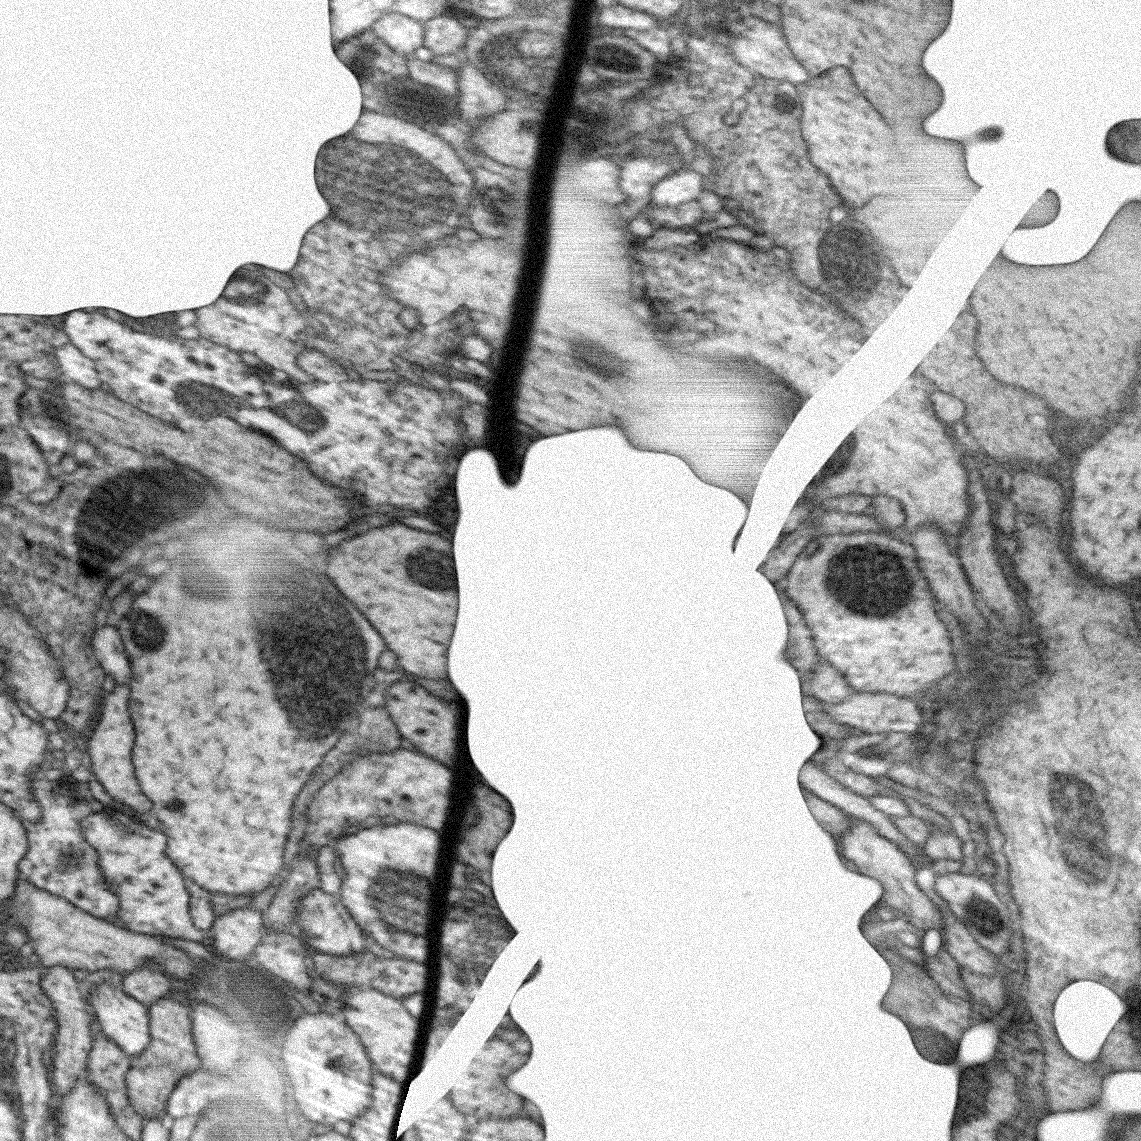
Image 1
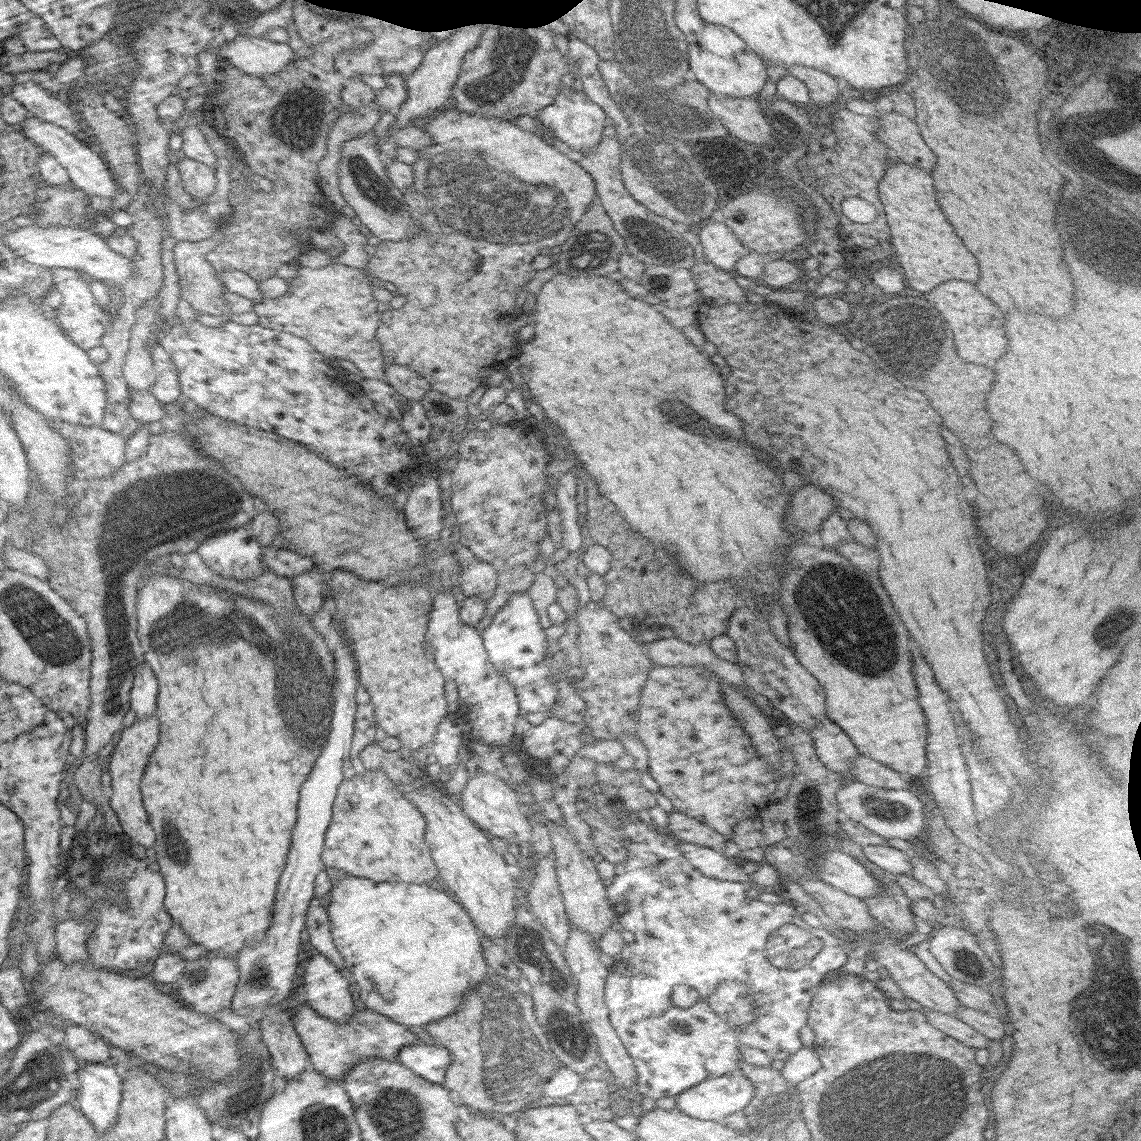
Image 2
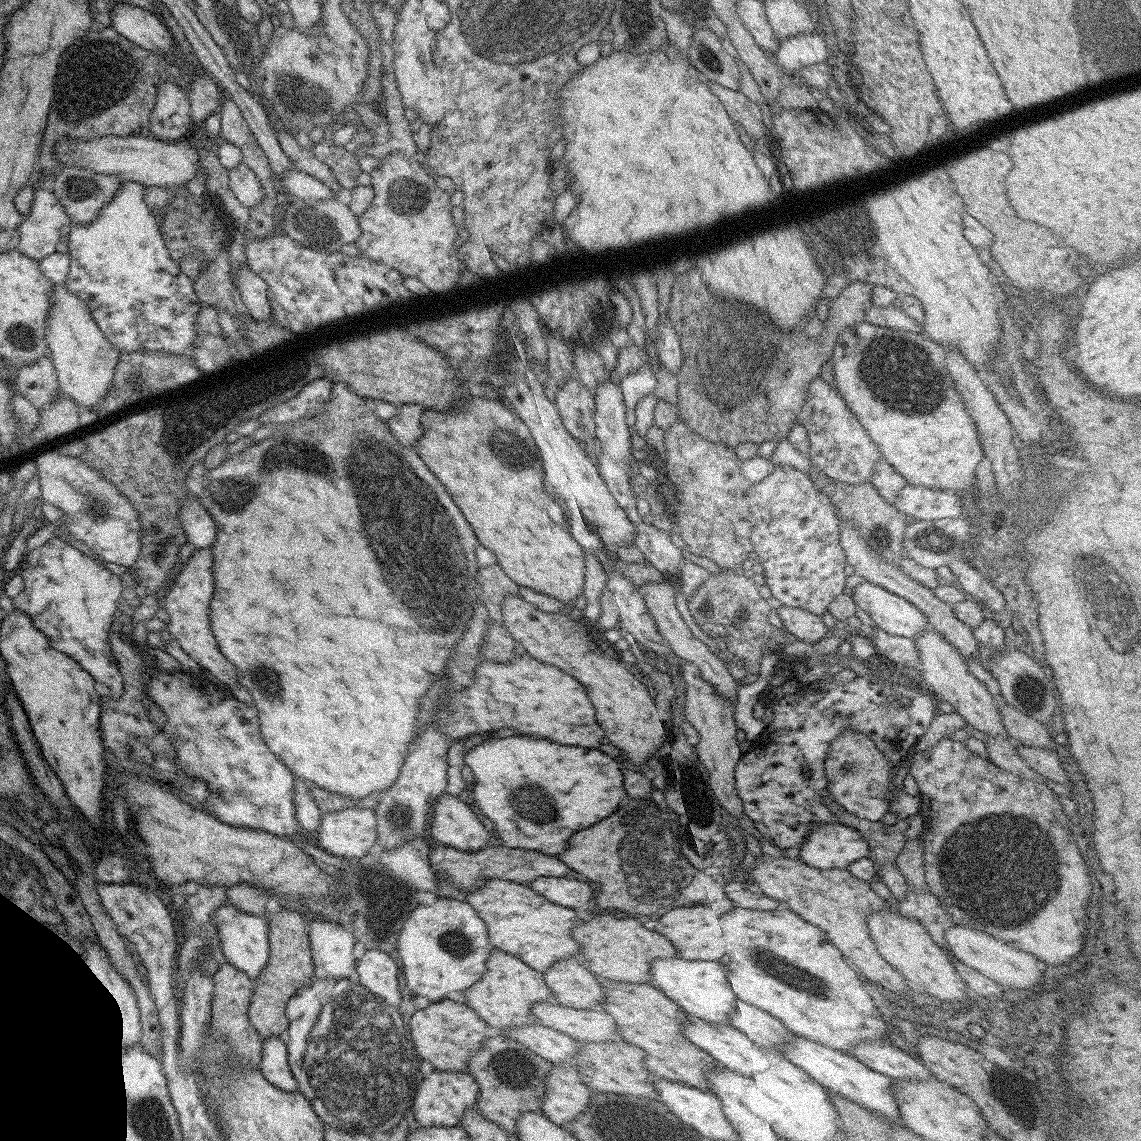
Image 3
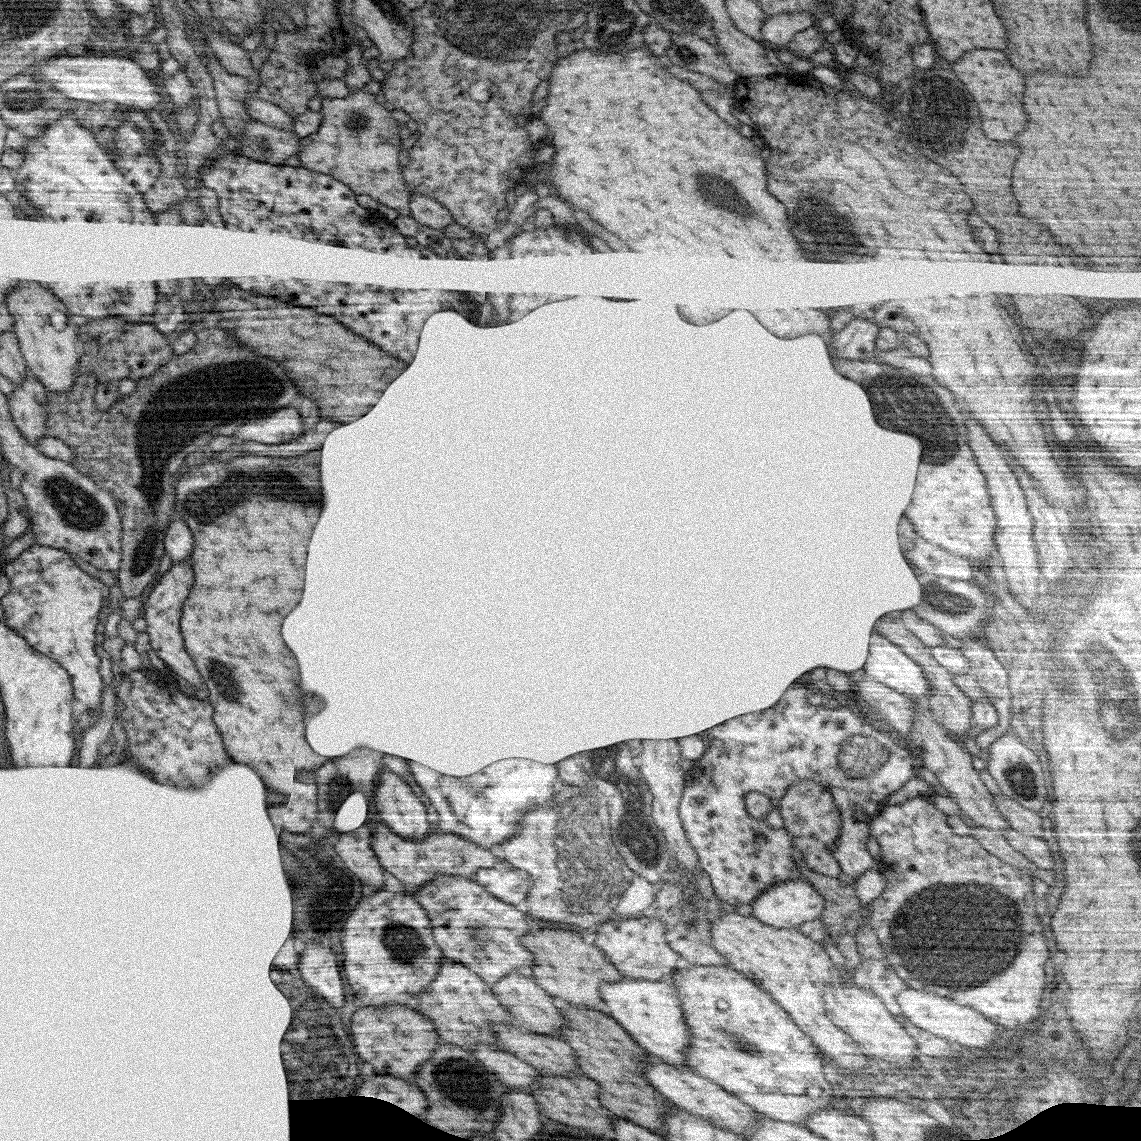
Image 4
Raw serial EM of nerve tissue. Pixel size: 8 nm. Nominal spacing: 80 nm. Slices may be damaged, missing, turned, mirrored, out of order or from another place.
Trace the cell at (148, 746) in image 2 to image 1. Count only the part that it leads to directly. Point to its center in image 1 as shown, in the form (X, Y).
(110, 747)

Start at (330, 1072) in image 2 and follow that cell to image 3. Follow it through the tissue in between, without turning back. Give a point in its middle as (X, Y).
(470, 870)

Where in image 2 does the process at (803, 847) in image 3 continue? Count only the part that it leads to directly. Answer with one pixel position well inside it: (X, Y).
(713, 1100)

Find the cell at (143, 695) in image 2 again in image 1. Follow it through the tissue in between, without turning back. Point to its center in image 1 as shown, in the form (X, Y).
(108, 648)

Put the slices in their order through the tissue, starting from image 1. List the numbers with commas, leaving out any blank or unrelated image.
1, 3, 4, 2

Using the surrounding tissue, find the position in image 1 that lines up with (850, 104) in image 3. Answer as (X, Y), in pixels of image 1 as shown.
(742, 228)

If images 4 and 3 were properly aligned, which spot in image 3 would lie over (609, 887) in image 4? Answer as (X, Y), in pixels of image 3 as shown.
(674, 886)

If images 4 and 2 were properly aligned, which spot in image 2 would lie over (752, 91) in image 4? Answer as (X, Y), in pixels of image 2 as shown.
(712, 312)

